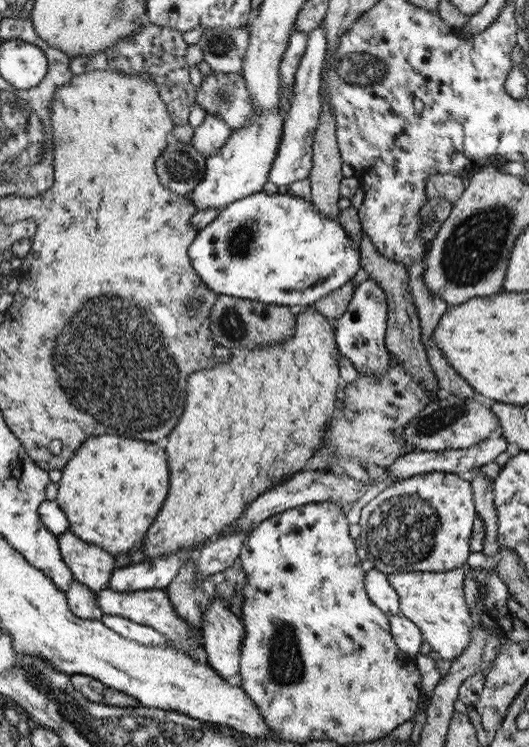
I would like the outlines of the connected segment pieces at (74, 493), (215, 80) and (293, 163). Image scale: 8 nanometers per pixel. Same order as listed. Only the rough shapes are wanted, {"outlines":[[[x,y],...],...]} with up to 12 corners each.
{"outlines":[[[92,438],[55,501],[78,538],[115,556],[166,500],[164,448]],[[212,71],[195,102],[231,131],[254,114],[241,73]],[[322,24],[294,74],[294,95],[268,181],[309,178],[328,50]]]}

